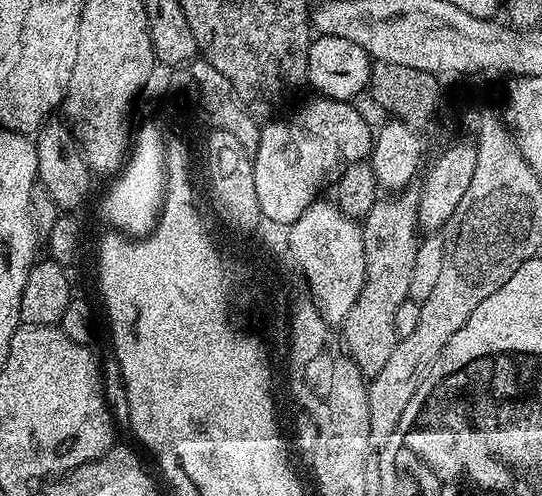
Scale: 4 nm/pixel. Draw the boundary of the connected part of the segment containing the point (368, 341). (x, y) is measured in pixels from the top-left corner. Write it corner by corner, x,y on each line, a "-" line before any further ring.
413,187
382,196
371,207
361,225
365,248
365,282
355,307
340,322
344,352
355,362
366,378
371,379
387,363
398,343
395,311
409,295
411,267
415,267
415,251
419,244
417,224
418,190

